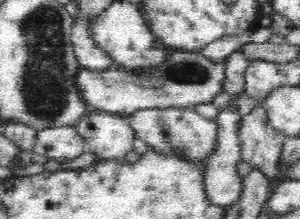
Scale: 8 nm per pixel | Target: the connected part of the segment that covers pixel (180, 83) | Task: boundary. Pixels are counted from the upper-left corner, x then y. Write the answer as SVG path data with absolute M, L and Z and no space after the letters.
M173 51L166 63L156 67L149 75L138 77L113 64L104 72L92 73L80 69L76 84L90 109L129 116L134 110L156 106L190 107L212 103L218 93L224 91L225 62L215 62L199 52Z

